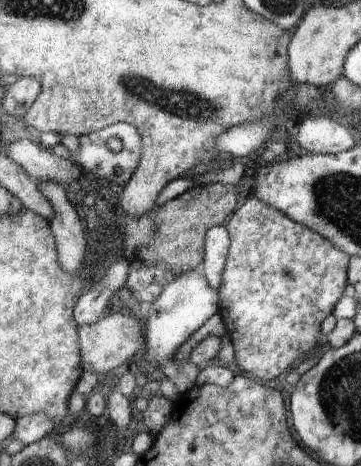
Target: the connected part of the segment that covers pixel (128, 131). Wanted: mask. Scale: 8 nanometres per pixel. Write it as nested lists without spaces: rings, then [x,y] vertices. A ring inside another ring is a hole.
[[[118,122],[109,127],[104,127],[100,131],[94,131],[89,135],[80,137],[78,141],[80,141],[80,147],[78,147],[78,151],[71,152],[71,161],[80,165],[82,170],[92,178],[102,177],[102,179],[108,179],[112,183],[117,183],[120,187],[122,185],[126,186],[126,183],[130,181],[130,177],[134,175],[134,169],[138,167],[140,155],[142,155],[140,135],[138,135],[138,131],[132,125]],[[110,137],[117,137],[121,141],[124,141],[126,148],[123,148],[119,153],[110,151],[108,149],[108,139]]]

